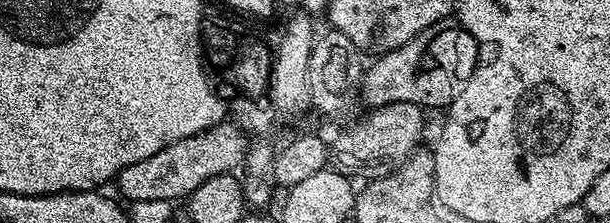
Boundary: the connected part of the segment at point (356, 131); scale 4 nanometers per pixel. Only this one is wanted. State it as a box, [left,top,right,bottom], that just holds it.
[329,103,425,170]

